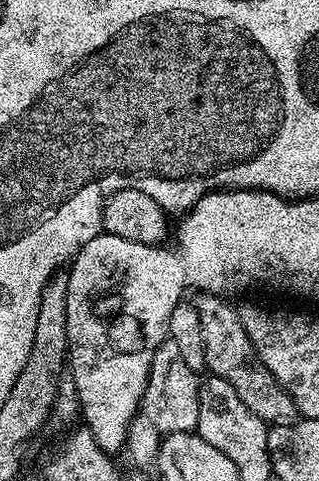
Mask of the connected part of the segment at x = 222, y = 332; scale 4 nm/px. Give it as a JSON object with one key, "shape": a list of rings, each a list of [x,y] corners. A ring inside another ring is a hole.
{"shape":[[[197,293],[194,296],[191,304],[199,315],[208,374],[218,375],[220,379],[227,381],[227,385],[231,385],[231,389],[235,389],[235,393],[239,393],[239,401],[243,401],[243,405],[247,405],[247,409],[251,409],[251,413],[255,413],[255,417],[259,417],[266,425],[280,425],[296,420],[299,412],[293,403],[293,398],[275,381],[275,377],[269,372],[267,365],[263,365],[263,361],[258,357],[257,350],[253,348],[253,342],[249,340],[247,329],[243,329],[238,308],[236,306],[233,308],[229,304],[232,302],[226,301],[219,295]]]}

